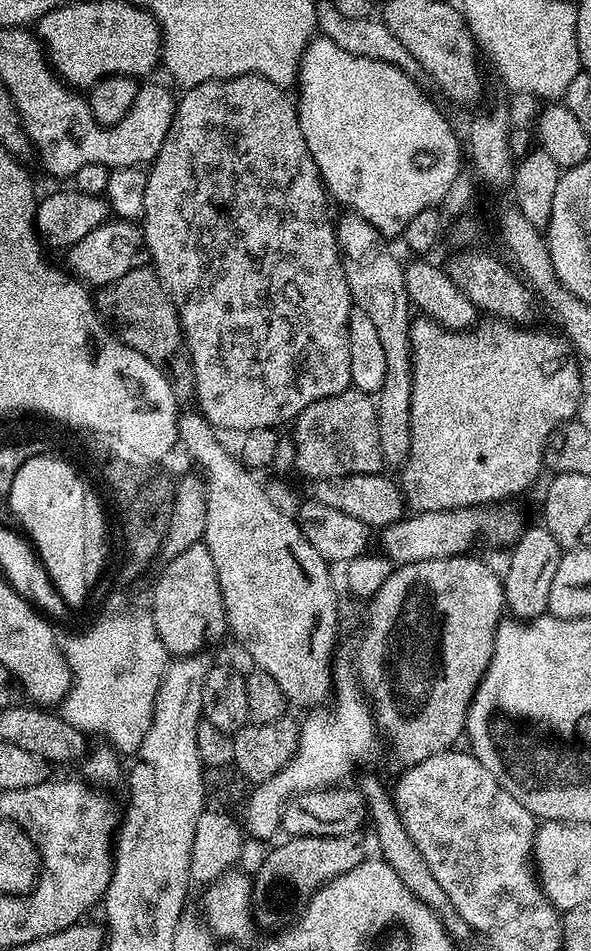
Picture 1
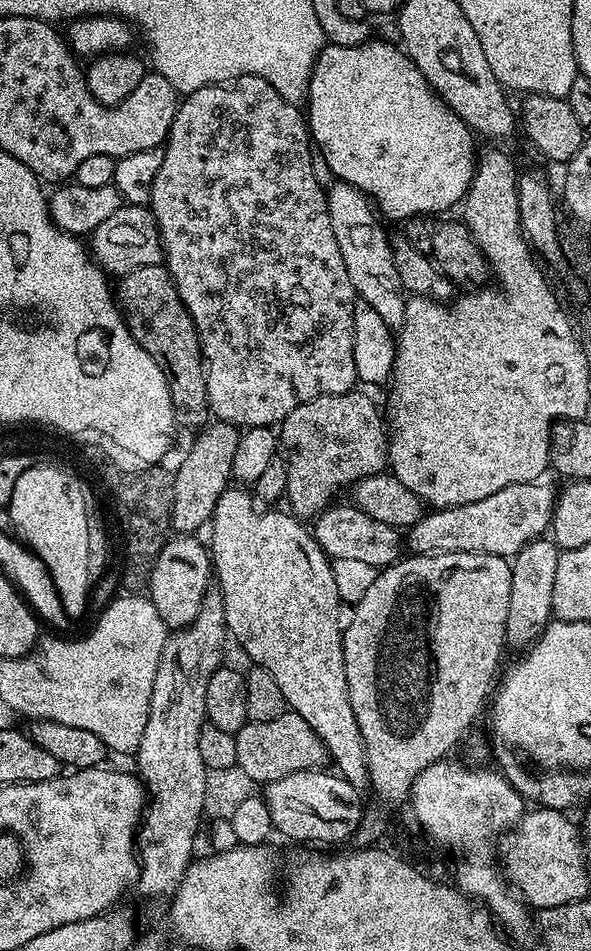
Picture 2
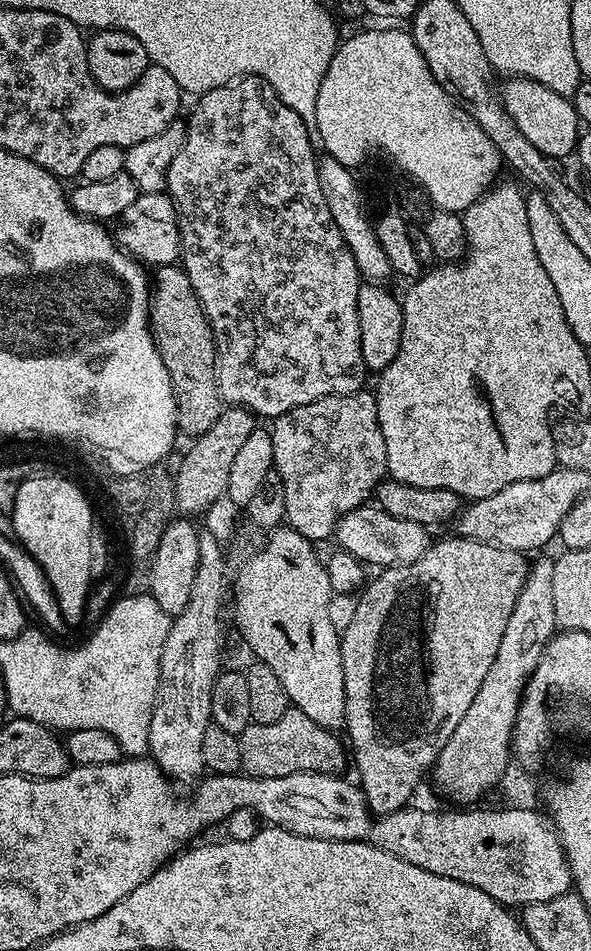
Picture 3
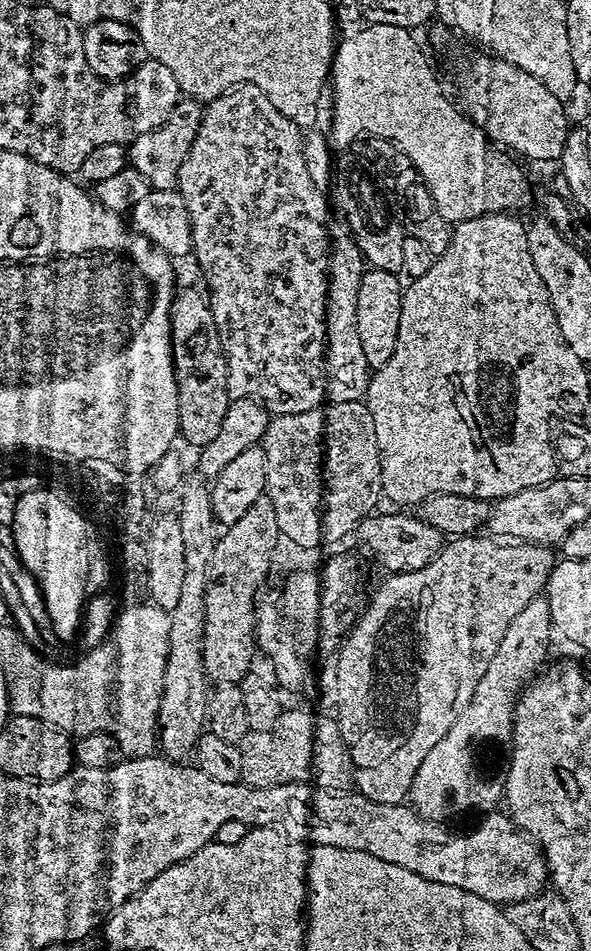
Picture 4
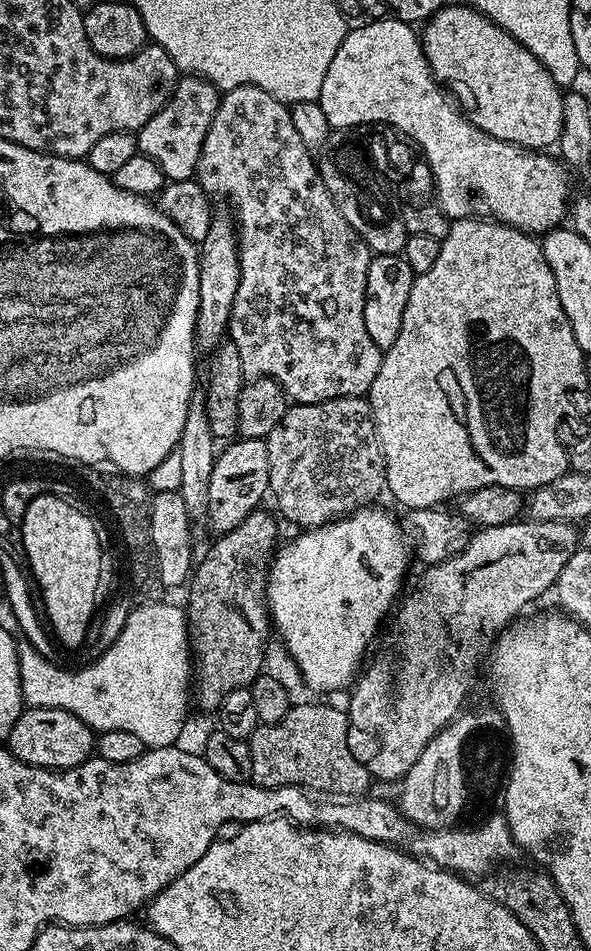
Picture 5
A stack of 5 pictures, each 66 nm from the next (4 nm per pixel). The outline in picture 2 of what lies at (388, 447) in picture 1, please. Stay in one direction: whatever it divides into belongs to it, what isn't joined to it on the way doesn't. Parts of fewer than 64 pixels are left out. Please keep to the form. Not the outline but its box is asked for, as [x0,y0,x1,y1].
[326,182,406,330]

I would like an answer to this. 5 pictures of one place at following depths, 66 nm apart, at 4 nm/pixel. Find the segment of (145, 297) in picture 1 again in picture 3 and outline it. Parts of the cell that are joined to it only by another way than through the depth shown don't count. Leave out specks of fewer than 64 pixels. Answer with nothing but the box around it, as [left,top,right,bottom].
[150,264,222,438]

